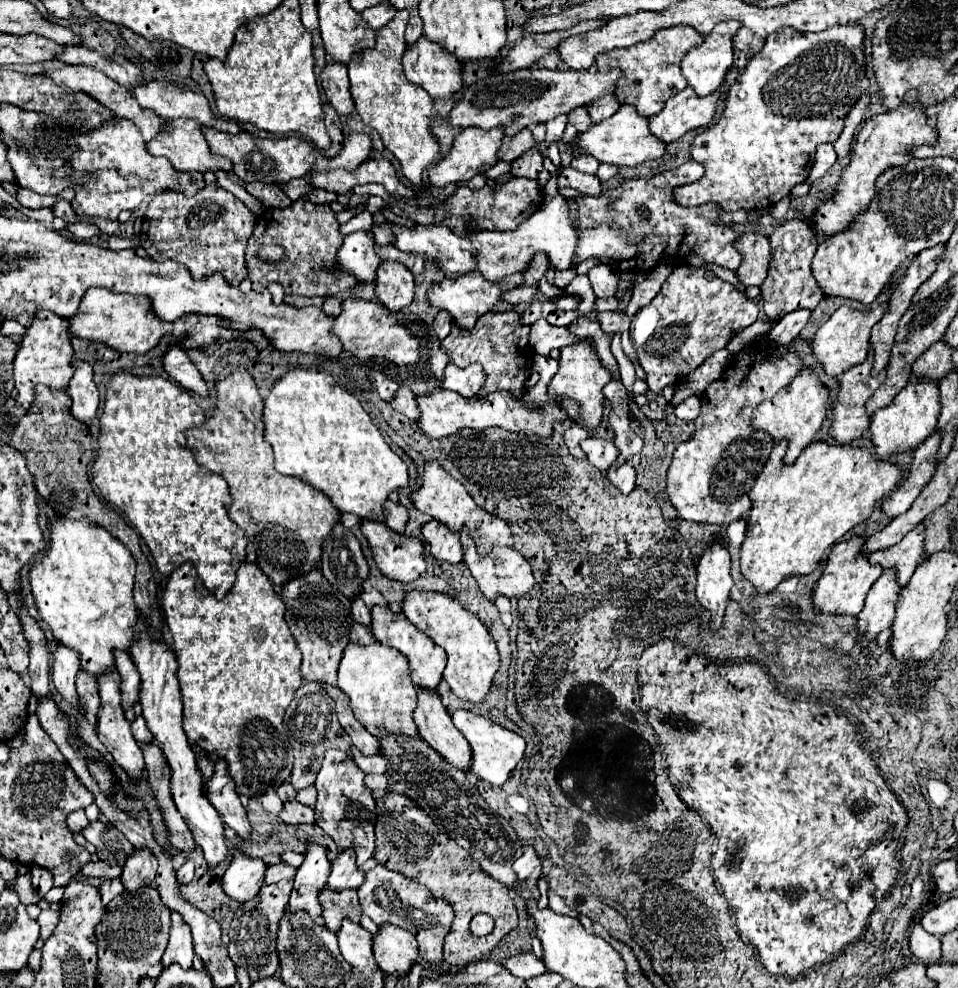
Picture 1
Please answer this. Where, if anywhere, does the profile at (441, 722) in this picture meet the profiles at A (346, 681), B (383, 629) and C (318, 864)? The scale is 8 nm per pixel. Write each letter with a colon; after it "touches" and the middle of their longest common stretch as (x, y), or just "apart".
A: touches (413, 712)
B: touches (425, 688)
C: apart

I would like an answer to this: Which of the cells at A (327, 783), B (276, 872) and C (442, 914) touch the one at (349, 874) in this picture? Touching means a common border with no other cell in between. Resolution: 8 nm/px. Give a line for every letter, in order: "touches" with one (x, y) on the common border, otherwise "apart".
A: touches (354, 855)
B: apart
C: touches (362, 881)

